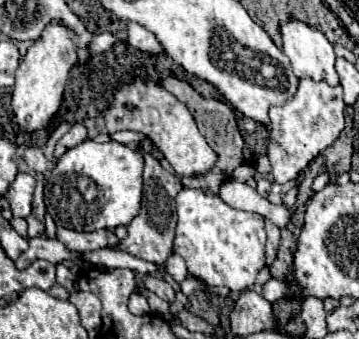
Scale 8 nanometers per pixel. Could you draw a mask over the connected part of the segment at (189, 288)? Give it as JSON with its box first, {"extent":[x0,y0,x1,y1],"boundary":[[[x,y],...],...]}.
{"extent":[180,277,213,296],"boundary":[[[186,277],[183,282],[180,283],[181,291],[189,296],[194,293],[196,290],[201,289],[201,286],[205,285],[209,290],[213,290],[209,286],[207,286],[203,281],[195,278],[195,277]]]}

